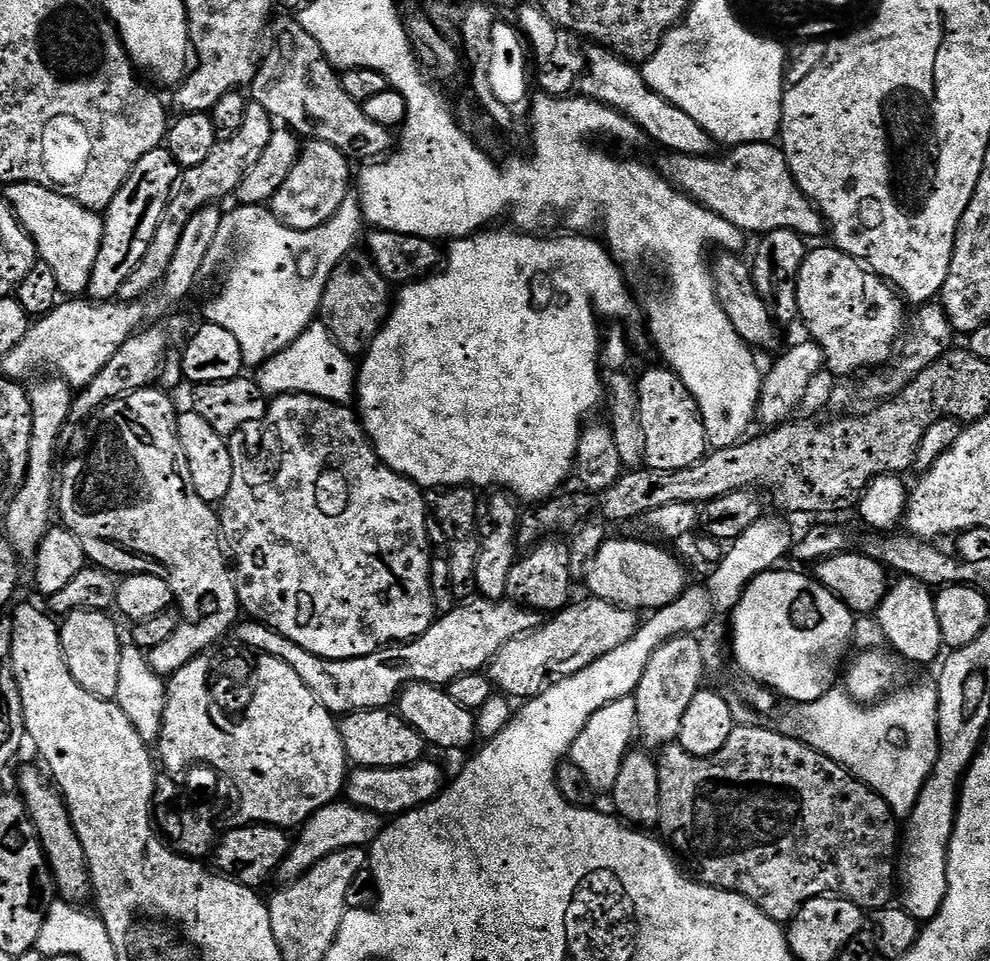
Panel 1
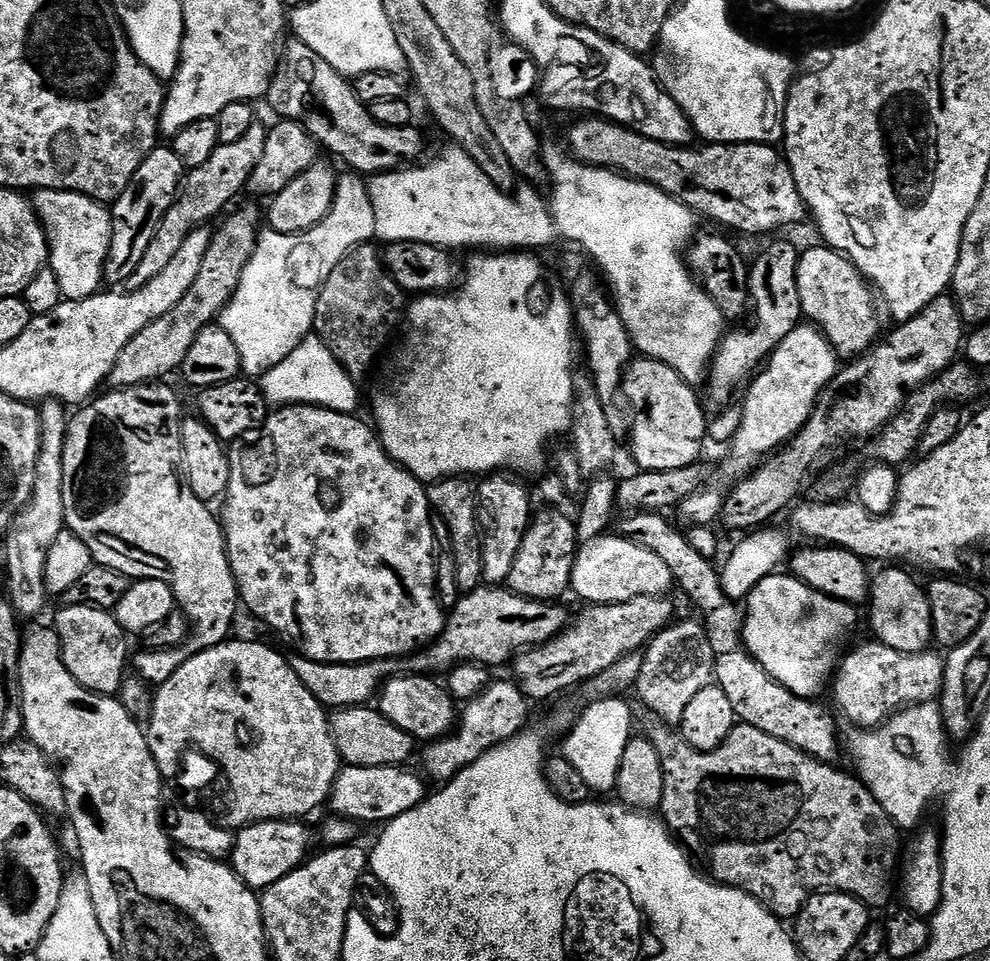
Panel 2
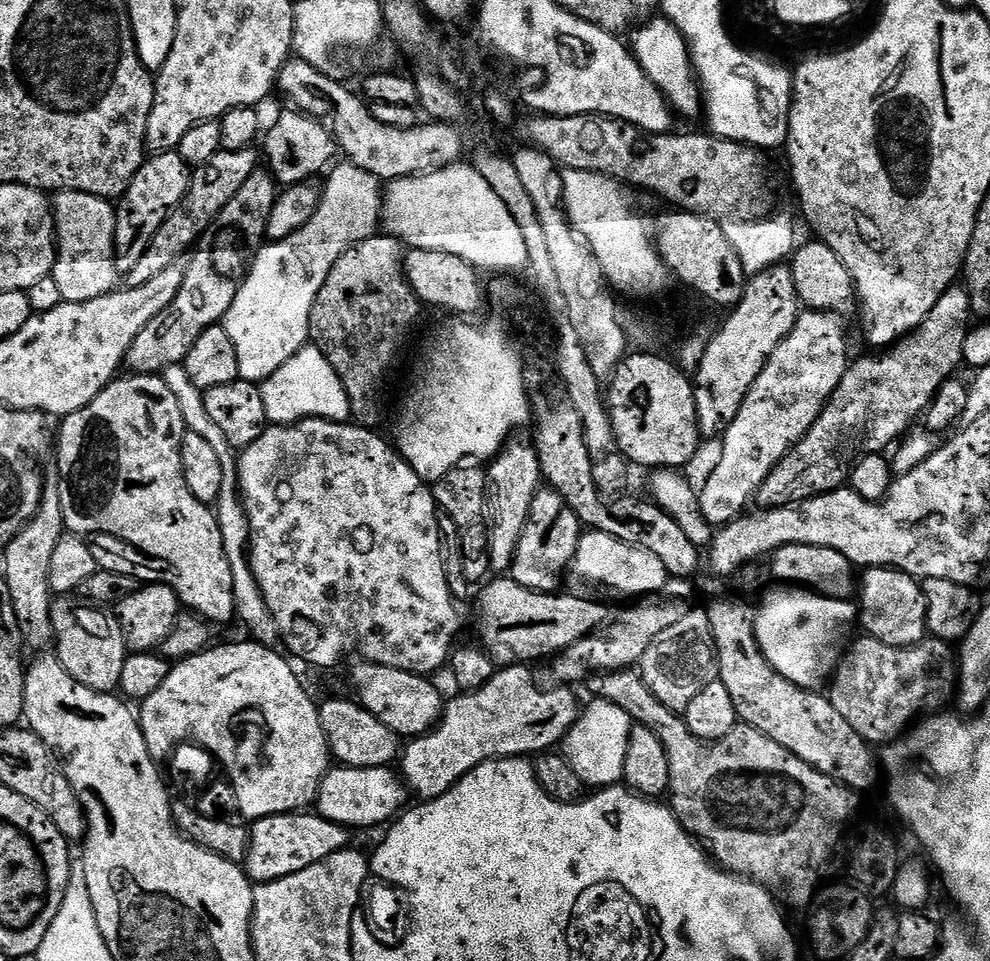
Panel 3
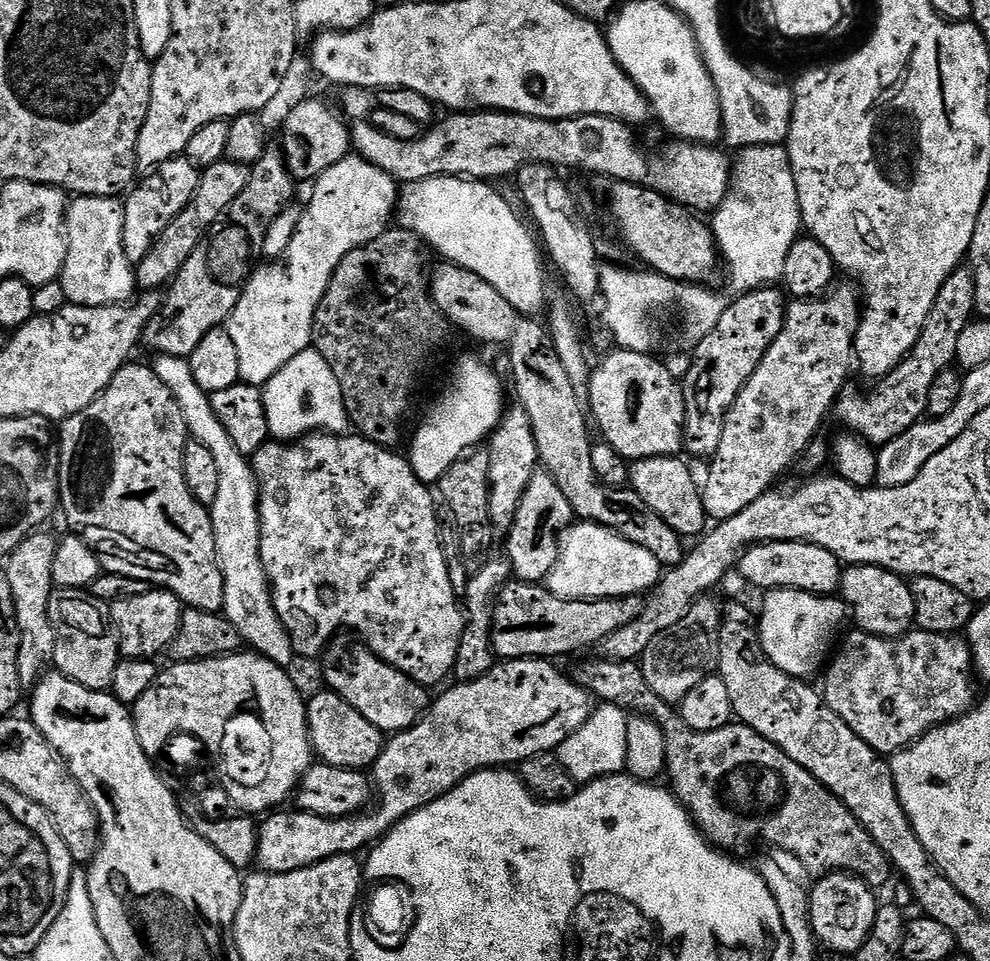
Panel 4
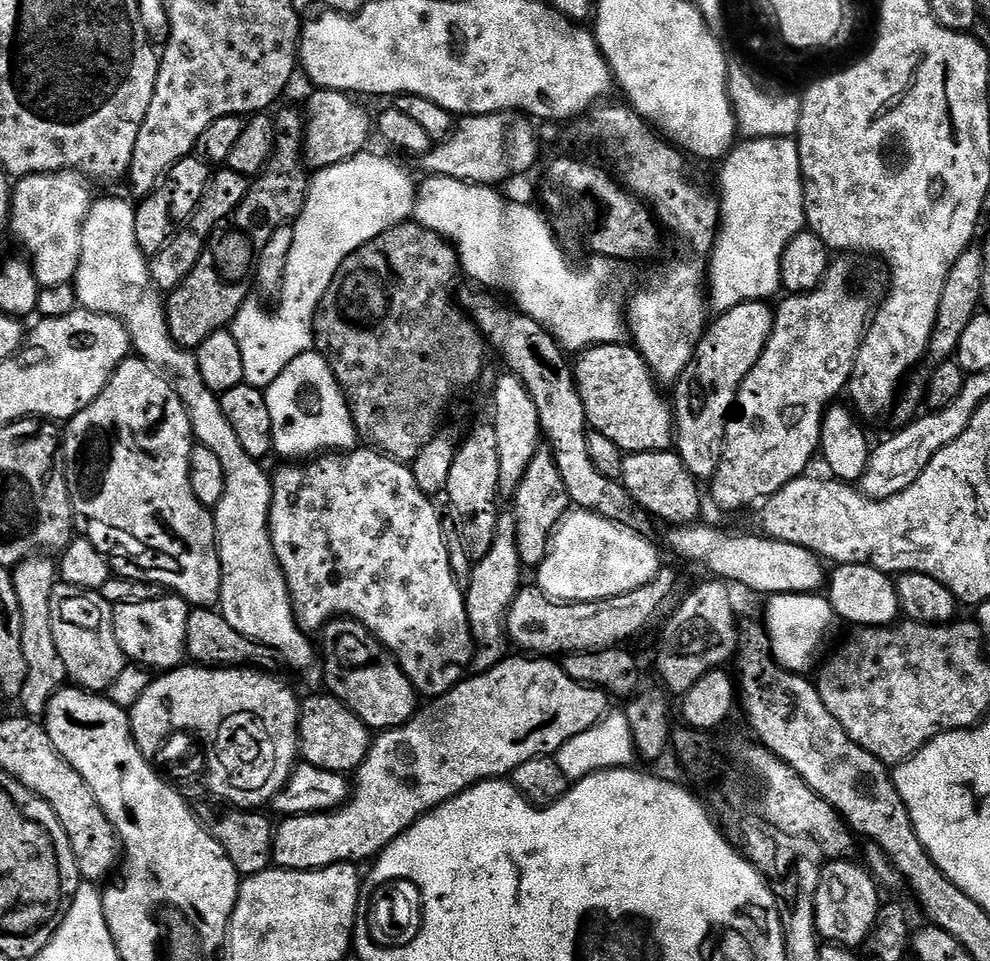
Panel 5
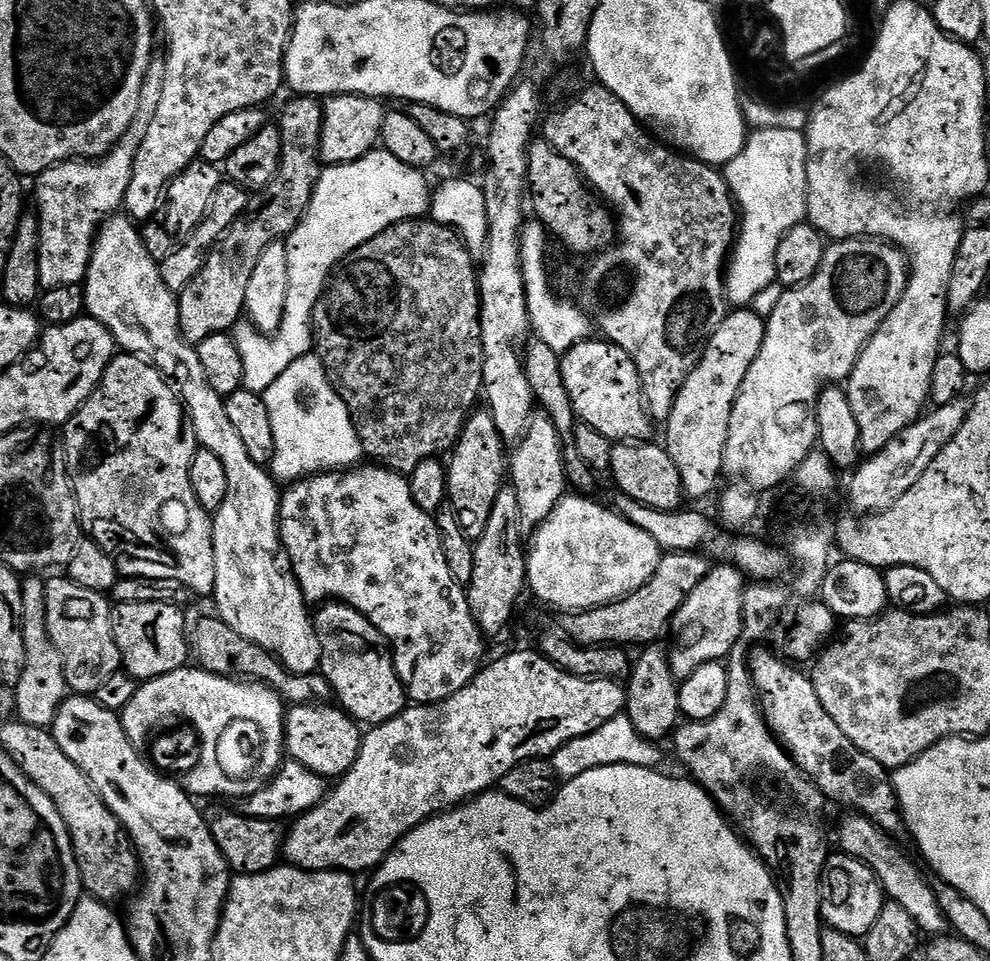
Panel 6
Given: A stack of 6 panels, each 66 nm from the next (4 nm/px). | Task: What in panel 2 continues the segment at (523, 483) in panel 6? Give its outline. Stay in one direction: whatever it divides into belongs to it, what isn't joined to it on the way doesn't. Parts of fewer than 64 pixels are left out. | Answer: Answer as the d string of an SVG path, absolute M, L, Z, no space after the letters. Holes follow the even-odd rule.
M552 508L539 512L535 513L527 534L522 538L518 558L514 558L514 566L510 569L507 587L514 594L531 600L556 602L564 598L560 596L569 595L572 586L572 571L578 551L576 526L573 517L563 516Z

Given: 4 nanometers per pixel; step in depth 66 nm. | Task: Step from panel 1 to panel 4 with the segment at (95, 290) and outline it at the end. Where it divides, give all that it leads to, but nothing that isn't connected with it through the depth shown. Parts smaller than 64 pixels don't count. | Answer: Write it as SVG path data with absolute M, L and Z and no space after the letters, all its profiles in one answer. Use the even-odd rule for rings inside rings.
M185 155L175 156L162 162L157 168L151 169L144 181L141 179L127 193L124 205L124 230L122 242L126 250L126 258L133 266L140 264L146 258L149 250L156 245L156 240L178 218L184 207L191 204L198 190L201 169L196 168ZM141 183L141 184L140 184ZM140 184L140 185L139 185Z

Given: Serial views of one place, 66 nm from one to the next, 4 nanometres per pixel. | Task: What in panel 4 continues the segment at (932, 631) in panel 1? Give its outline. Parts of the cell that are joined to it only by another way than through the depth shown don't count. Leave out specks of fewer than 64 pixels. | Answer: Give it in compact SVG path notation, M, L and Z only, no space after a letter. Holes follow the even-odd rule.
M853 564L843 569L840 578L839 595L845 605L850 609L850 616L856 619L855 627L862 632L868 632L871 636L887 636L895 638L905 636L913 631L916 622L914 610L914 594L911 583L898 572L891 572L885 568L879 568L876 564Z

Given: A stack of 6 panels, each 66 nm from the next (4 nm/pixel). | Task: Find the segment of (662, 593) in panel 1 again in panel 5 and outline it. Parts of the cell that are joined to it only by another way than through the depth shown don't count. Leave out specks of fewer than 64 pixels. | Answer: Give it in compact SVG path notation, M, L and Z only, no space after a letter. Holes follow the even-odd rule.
M569 510L556 524L546 558L535 569L540 591L551 600L577 604L614 598L646 586L662 567L660 552L642 532L610 522L593 512Z

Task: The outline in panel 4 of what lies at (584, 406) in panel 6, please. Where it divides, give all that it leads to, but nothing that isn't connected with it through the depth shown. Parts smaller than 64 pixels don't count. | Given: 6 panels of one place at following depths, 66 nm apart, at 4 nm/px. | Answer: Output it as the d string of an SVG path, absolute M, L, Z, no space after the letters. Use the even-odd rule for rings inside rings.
M613 350L592 368L586 399L591 419L600 427L603 443L614 446L629 462L680 456L685 451L686 402L681 381L655 355Z

